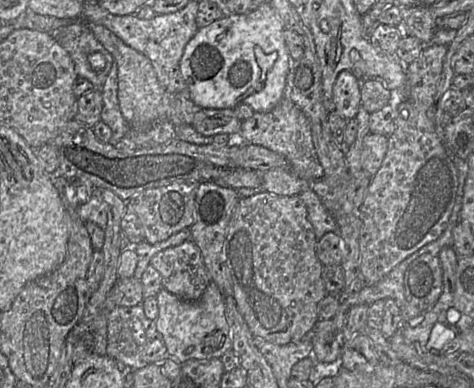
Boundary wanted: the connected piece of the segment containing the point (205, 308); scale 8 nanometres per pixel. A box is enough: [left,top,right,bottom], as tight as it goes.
[155,281,232,364]

